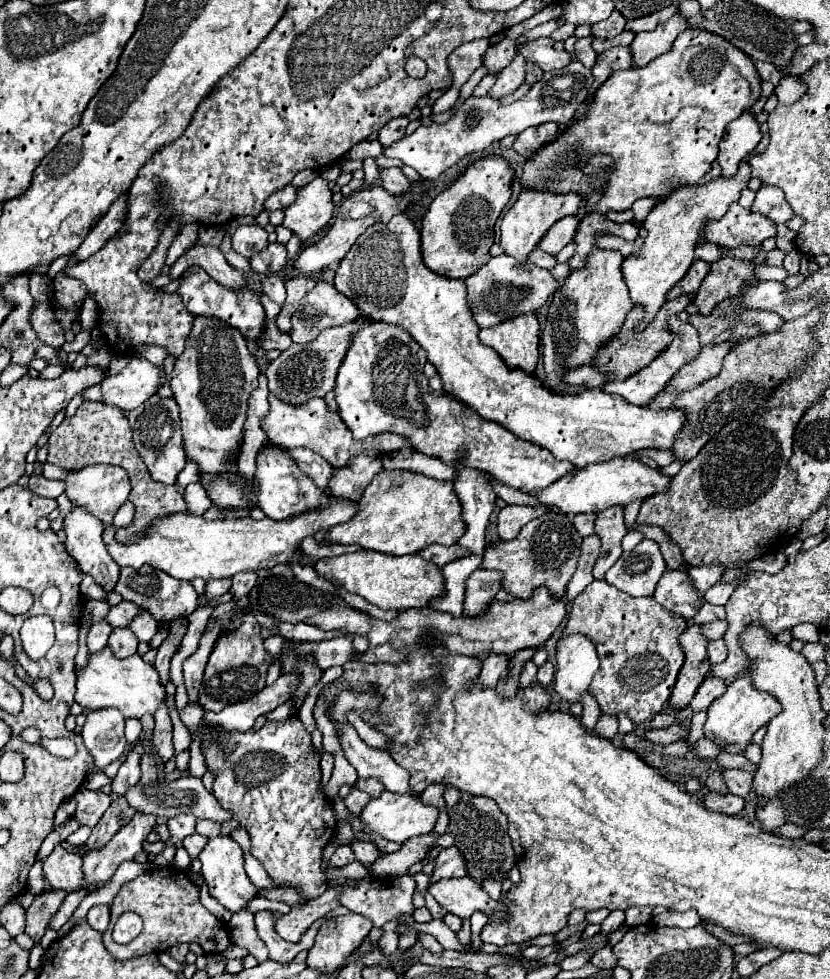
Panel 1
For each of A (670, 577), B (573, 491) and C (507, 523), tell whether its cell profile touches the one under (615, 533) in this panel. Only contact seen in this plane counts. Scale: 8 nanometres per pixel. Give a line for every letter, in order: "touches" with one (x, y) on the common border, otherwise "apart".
A: apart
B: touches (610, 507)
C: apart

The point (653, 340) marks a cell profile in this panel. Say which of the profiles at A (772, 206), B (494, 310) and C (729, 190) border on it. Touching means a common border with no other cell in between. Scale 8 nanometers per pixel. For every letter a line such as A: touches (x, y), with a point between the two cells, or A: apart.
A: apart
B: apart
C: touches (644, 314)

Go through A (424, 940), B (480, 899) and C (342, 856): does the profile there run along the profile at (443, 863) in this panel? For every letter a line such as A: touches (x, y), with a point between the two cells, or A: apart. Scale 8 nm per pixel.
A: apart
B: touches (448, 877)
C: apart

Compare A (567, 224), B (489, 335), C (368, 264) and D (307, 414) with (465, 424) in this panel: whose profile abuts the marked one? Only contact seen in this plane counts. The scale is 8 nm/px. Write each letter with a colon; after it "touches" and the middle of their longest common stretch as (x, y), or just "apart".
A: apart
B: apart
C: touches (510, 430)
D: touches (372, 434)

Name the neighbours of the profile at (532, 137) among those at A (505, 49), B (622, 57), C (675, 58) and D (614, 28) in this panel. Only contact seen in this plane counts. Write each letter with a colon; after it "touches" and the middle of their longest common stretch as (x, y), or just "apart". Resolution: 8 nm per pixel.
A: apart
B: apart
C: touches (542, 145)
D: apart

